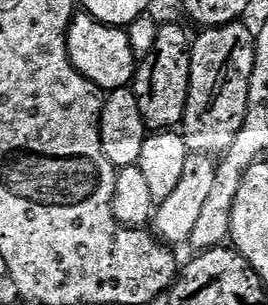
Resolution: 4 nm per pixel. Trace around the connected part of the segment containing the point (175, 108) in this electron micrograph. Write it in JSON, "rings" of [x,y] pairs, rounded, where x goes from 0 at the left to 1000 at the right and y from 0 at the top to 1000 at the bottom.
{"rings":[[[653,79],[597,82],[586,95],[578,144],[567,148],[563,170],[537,180],[537,190],[522,200],[496,266],[496,292],[504,289],[511,302],[504,328],[522,367],[515,367],[515,377],[552,430],[627,430],[664,416],[679,403],[705,315],[705,279],[716,259],[720,213],[705,167],[705,118],[698,125],[687,98]]]}

